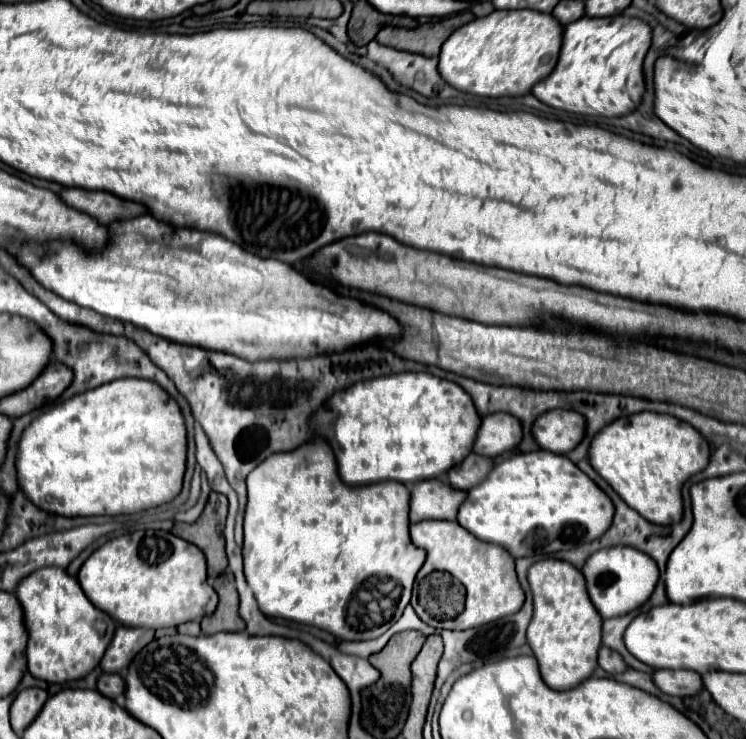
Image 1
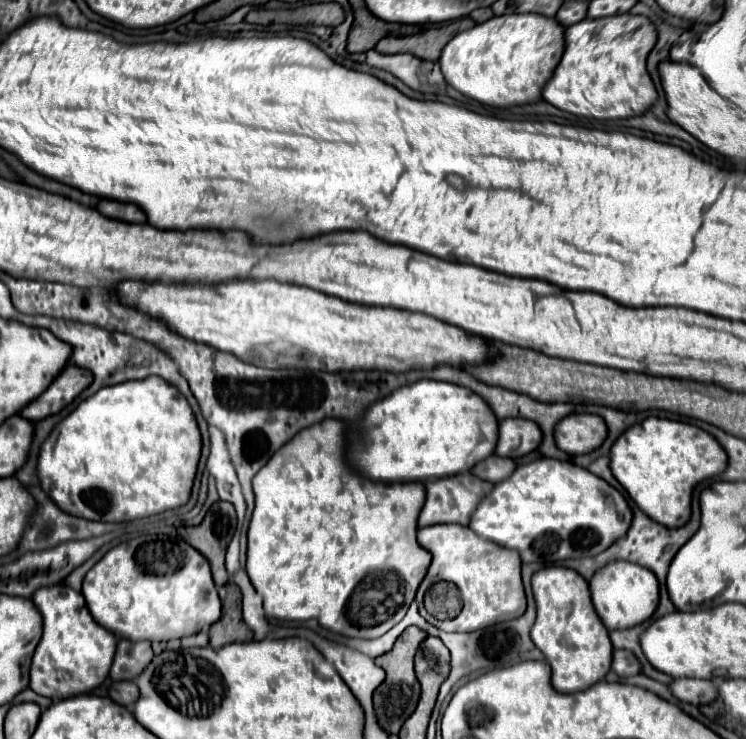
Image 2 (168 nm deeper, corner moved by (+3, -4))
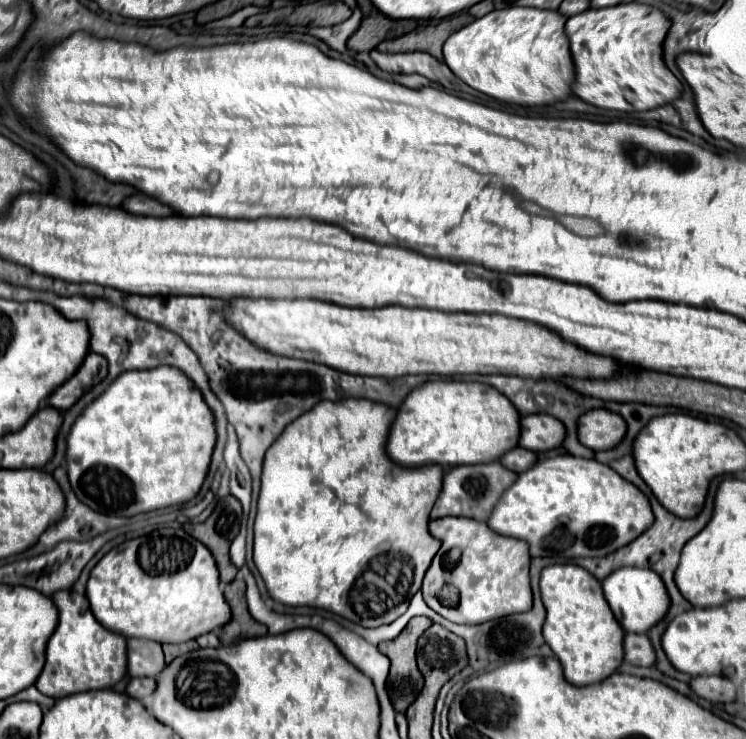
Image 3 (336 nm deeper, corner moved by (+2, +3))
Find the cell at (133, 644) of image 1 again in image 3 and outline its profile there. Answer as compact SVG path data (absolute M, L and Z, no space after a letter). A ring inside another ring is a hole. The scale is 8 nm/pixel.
M127 639L129 677L157 677L163 673L165 659L161 645L147 639Z

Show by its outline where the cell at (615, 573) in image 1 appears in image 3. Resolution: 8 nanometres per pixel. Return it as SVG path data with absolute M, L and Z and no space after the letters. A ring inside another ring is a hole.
M623 567L623 569L613 571L601 585L603 585L603 593L605 593L607 603L611 605L617 621L621 623L621 627L627 633L647 633L669 611L671 599L667 595L667 589L665 589L661 577L651 569Z

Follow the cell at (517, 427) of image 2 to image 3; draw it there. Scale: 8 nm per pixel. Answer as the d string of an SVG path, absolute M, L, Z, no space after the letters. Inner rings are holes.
M545 413L527 415L521 419L521 439L519 447L527 447L531 451L551 451L563 445L565 425Z

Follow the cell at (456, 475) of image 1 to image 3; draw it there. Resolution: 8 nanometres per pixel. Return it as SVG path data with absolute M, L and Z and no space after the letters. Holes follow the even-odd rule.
M517 447L515 451L511 449L507 455L503 455L501 463L503 463L507 469L515 471L515 473L523 473L523 471L531 469L531 467L537 463L537 459L539 459L539 457L537 457L535 451L529 451L529 449Z

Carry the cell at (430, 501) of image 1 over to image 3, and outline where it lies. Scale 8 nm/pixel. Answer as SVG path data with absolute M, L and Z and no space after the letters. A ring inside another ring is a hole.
M499 461L479 463L479 465L457 465L445 473L443 491L431 511L431 519L439 519L447 515L461 515L461 517L471 517L475 521L487 521L497 501L515 483L515 479L517 475L509 471L507 467L503 467Z

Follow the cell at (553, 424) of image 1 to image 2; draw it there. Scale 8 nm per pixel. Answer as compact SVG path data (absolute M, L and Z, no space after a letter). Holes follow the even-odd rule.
M568 414L554 428L556 446L570 454L588 454L606 438L606 424L596 414Z

